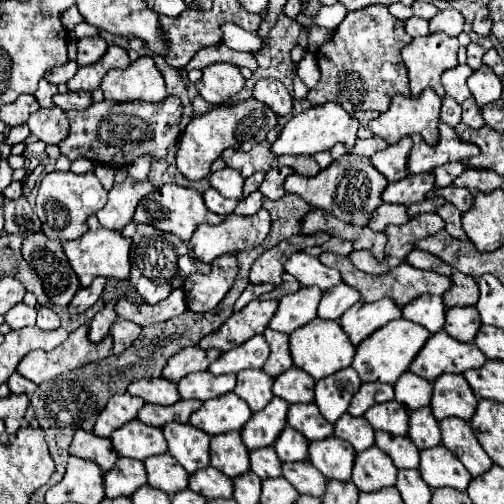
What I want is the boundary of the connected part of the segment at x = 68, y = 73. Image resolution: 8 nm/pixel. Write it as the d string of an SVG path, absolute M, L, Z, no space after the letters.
M68 61L64 67L54 67L52 71L48 71L46 79L48 79L50 83L54 83L54 85L68 83L68 79L72 79L72 77L74 77L76 69L78 69L78 65L76 65L74 61Z

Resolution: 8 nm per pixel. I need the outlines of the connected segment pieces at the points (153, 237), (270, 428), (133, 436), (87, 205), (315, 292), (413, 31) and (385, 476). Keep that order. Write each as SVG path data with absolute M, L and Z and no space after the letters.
M130 223L128 227L122 229L122 233L128 239L132 239L130 283L144 297L144 301L150 303L150 305L166 299L174 289L182 287L182 283L188 275L210 271L210 265L192 257L190 249L188 249L188 243L178 239L176 235L168 235L168 233L162 233L162 231L154 229L152 225L138 225L138 223Z
M274 397L262 411L254 413L240 431L244 445L250 451L260 447L270 447L286 427L286 413L288 413L288 403L284 403L284 399L280 397Z
M138 419L126 423L112 433L112 445L118 455L144 461L152 455L166 453L166 439L162 429L140 423Z
M72 171L60 173L48 173L40 187L38 187L38 197L36 197L36 215L42 221L42 231L48 239L58 239L58 241L72 241L82 237L88 231L86 219L94 213L98 213L108 201L108 191L102 187L98 177L88 171L84 175L76 175Z
M302 287L300 291L280 299L278 311L270 319L268 327L286 335L304 327L316 317L316 307L320 303L320 297L322 291L318 287Z
M410 17L408 21L404 21L404 25L406 25L406 31L408 31L410 37L424 37L424 35L430 35L428 21L426 21L426 19Z
M376 445L358 453L352 483L360 491L378 491L384 487L392 487L396 483L396 475L390 455L380 451Z

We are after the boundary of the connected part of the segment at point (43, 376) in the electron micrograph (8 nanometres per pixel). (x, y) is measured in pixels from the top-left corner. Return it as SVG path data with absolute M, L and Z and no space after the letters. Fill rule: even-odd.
M88 325L78 327L70 333L70 337L56 347L54 351L30 351L20 363L18 373L32 383L50 381L64 371L78 369L92 361L100 361L108 357L112 351L112 337L104 337L100 343L92 343L88 339Z

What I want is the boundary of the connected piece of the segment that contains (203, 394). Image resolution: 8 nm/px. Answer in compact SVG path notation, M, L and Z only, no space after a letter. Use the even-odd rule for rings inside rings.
M210 371L190 373L178 381L178 393L182 399L200 399L208 401L220 395L226 395L234 389L236 375L212 375Z

